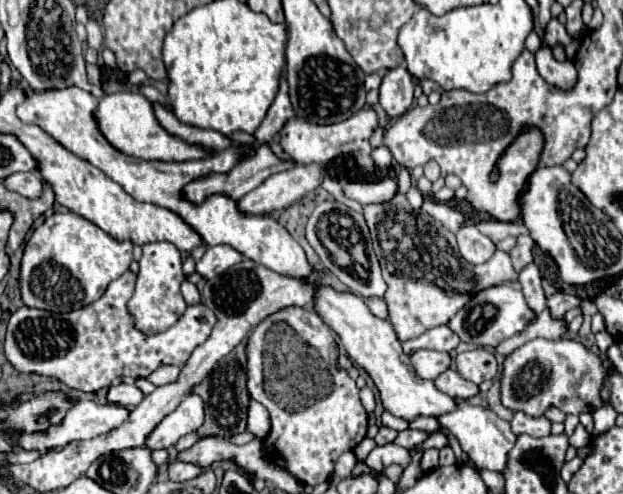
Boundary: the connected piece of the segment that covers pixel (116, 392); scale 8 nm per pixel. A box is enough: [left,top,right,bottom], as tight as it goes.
[108,383,142,407]

